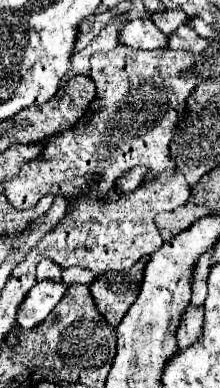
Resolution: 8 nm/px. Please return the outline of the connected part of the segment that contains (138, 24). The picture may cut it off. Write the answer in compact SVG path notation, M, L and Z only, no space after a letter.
M134 19L126 21L120 27L118 43L132 49L160 49L166 47L168 37L154 25L150 19Z

